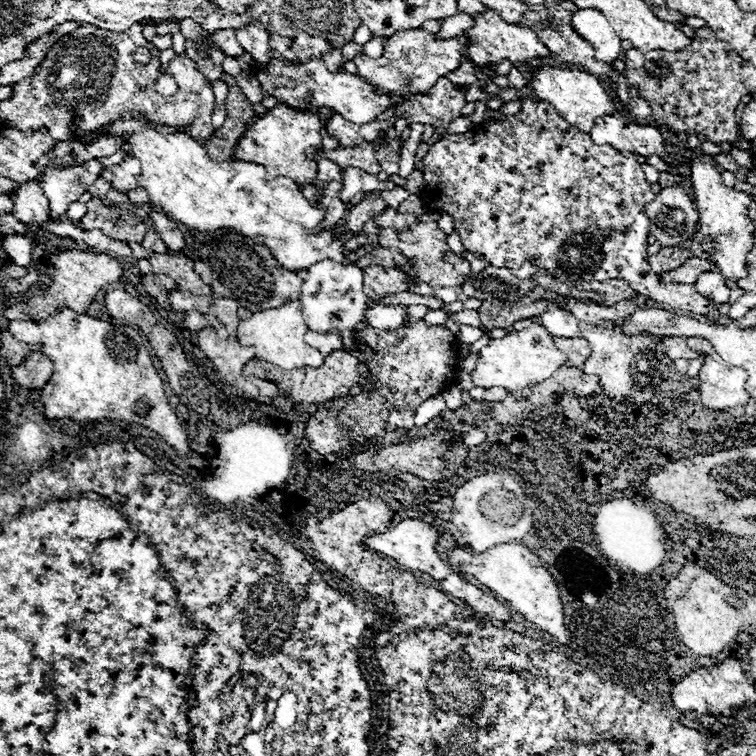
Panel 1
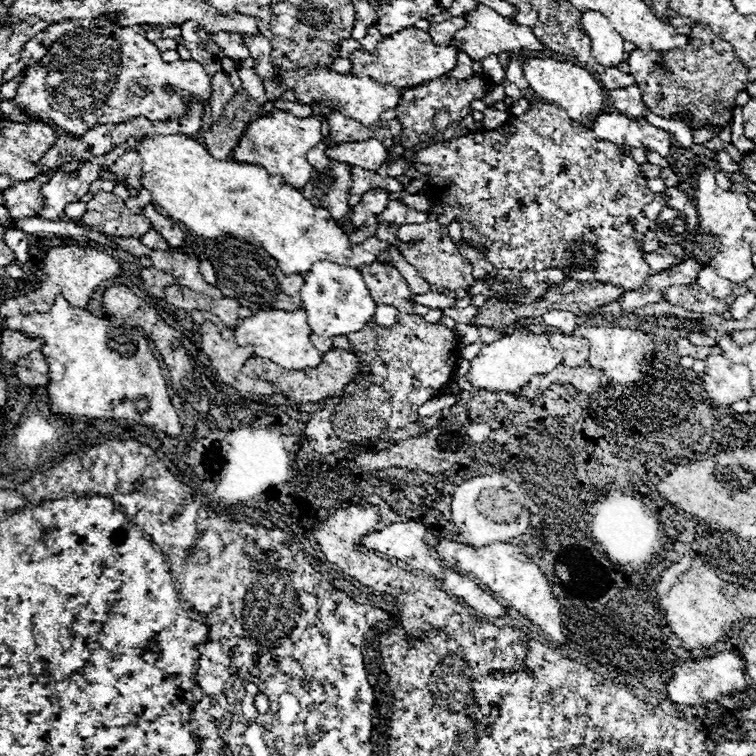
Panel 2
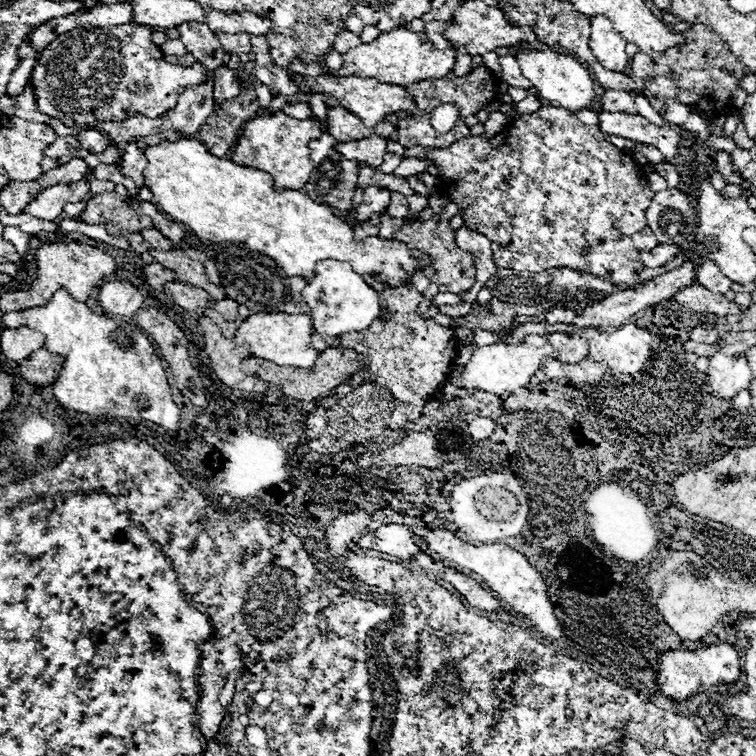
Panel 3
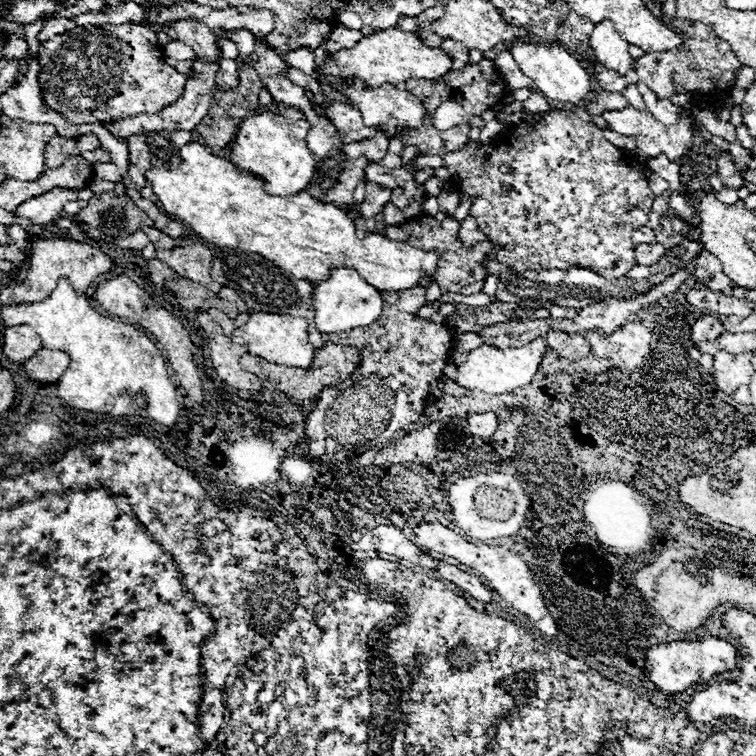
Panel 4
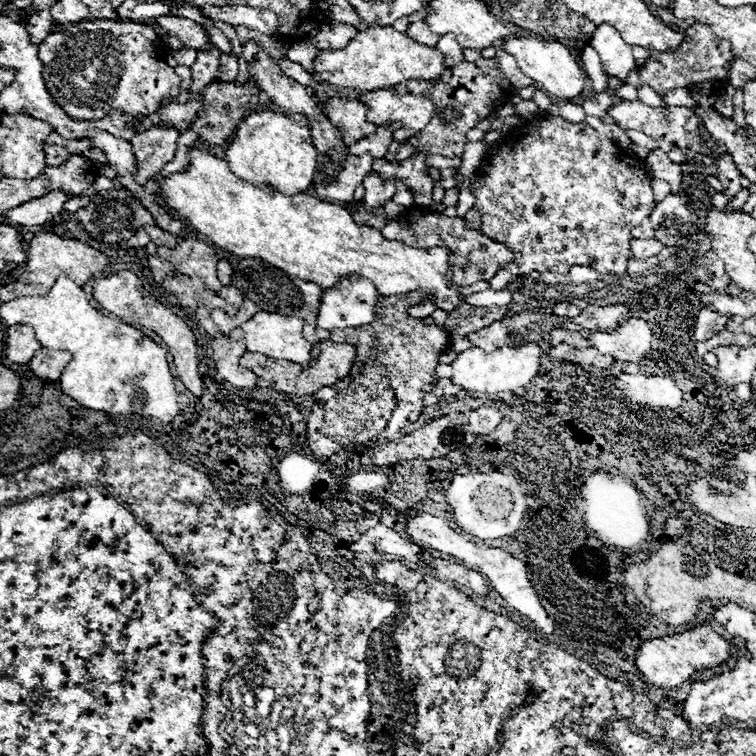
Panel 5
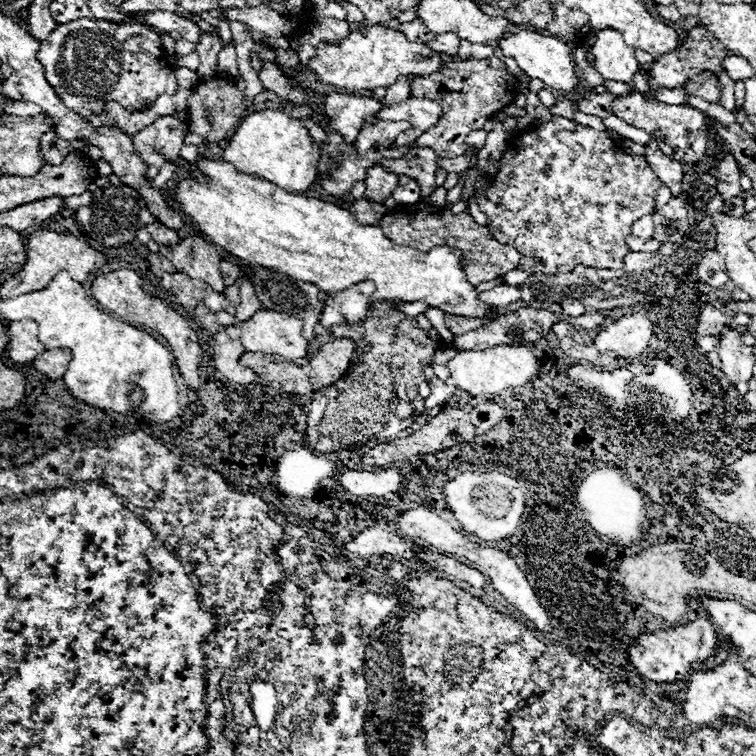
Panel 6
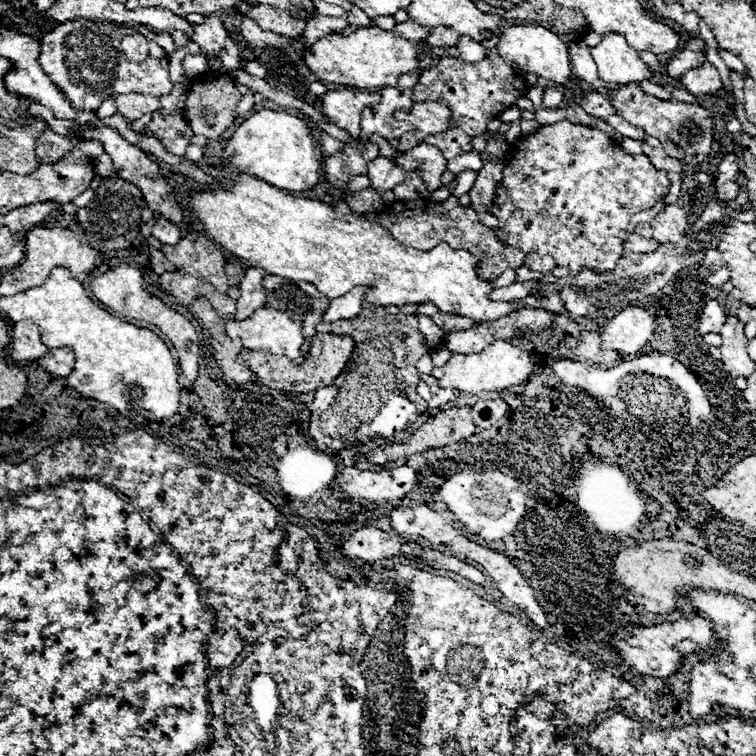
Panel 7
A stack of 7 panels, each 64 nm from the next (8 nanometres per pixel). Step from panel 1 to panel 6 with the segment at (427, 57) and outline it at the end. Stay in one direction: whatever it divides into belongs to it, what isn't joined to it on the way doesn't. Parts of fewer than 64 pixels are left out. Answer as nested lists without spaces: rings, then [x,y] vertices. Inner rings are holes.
[[[364,26],[364,30],[350,32],[340,44],[318,44],[316,56],[310,58],[308,68],[316,72],[318,80],[346,90],[372,90],[388,88],[396,84],[400,76],[422,76],[432,74],[442,66],[438,52],[426,44],[408,42],[398,30],[384,26]]]

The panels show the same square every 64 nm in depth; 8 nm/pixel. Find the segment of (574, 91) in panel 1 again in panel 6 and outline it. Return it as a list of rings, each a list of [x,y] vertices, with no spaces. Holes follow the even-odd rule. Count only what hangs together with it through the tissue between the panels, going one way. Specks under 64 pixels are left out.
[[[518,30],[506,38],[500,40],[500,50],[504,56],[514,58],[518,62],[518,66],[530,76],[530,78],[540,78],[546,86],[550,86],[556,92],[566,92],[566,90],[574,90],[578,84],[578,74],[574,70],[574,60],[570,54],[570,48],[550,36],[550,34],[542,34],[538,30]]]

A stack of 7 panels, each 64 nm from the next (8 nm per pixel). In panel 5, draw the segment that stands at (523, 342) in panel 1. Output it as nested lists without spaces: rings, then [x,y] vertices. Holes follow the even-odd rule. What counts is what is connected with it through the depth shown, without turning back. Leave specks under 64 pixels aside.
[[[526,344],[520,348],[496,348],[492,352],[484,352],[480,348],[468,348],[458,354],[458,358],[450,364],[454,370],[452,384],[480,394],[498,394],[498,392],[512,392],[516,388],[526,386],[540,368],[540,348],[538,344]]]

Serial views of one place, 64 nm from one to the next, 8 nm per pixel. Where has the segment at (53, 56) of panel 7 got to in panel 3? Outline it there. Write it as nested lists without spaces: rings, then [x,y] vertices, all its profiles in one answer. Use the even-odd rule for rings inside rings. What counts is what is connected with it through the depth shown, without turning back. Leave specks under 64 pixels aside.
[[[140,24],[106,28],[74,28],[52,40],[32,70],[38,110],[60,118],[66,126],[96,126],[96,122],[124,120],[134,114],[156,118],[176,106],[186,86],[206,80],[196,62],[190,68],[168,64],[162,50],[150,40],[152,32]]]

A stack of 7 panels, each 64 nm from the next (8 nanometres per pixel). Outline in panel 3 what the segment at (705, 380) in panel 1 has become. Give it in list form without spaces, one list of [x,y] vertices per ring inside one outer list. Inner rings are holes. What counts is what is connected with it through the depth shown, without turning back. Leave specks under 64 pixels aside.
[[[716,352],[710,358],[708,378],[710,378],[710,386],[716,390],[718,396],[734,398],[738,390],[750,386],[752,370],[744,356],[736,358],[736,356],[726,356],[722,352]]]

